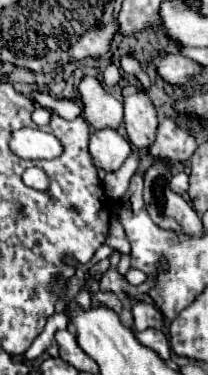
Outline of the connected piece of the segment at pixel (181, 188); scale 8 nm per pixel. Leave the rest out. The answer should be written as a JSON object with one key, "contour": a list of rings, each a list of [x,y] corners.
{"contour":[[[184,171],[176,173],[172,179],[170,179],[170,189],[178,195],[184,195],[188,191],[188,175]]]}

